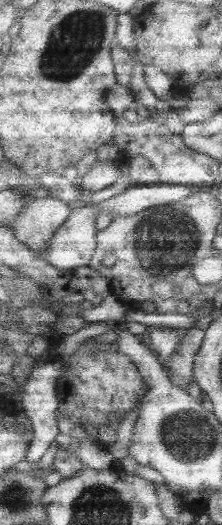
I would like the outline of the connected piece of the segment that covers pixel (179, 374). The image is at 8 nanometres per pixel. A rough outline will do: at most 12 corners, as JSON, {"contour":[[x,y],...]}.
{"contour":[[186,329],[180,351],[162,365],[186,389],[206,339],[202,329]]}

